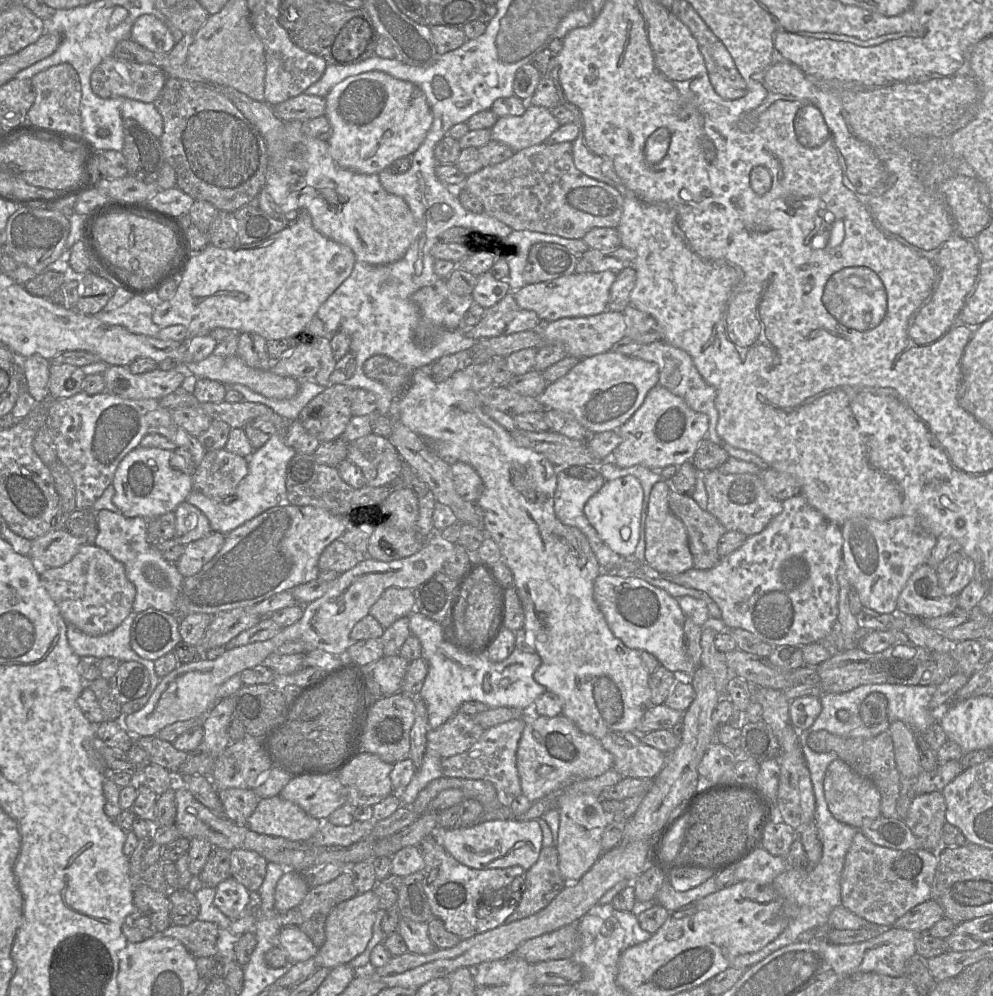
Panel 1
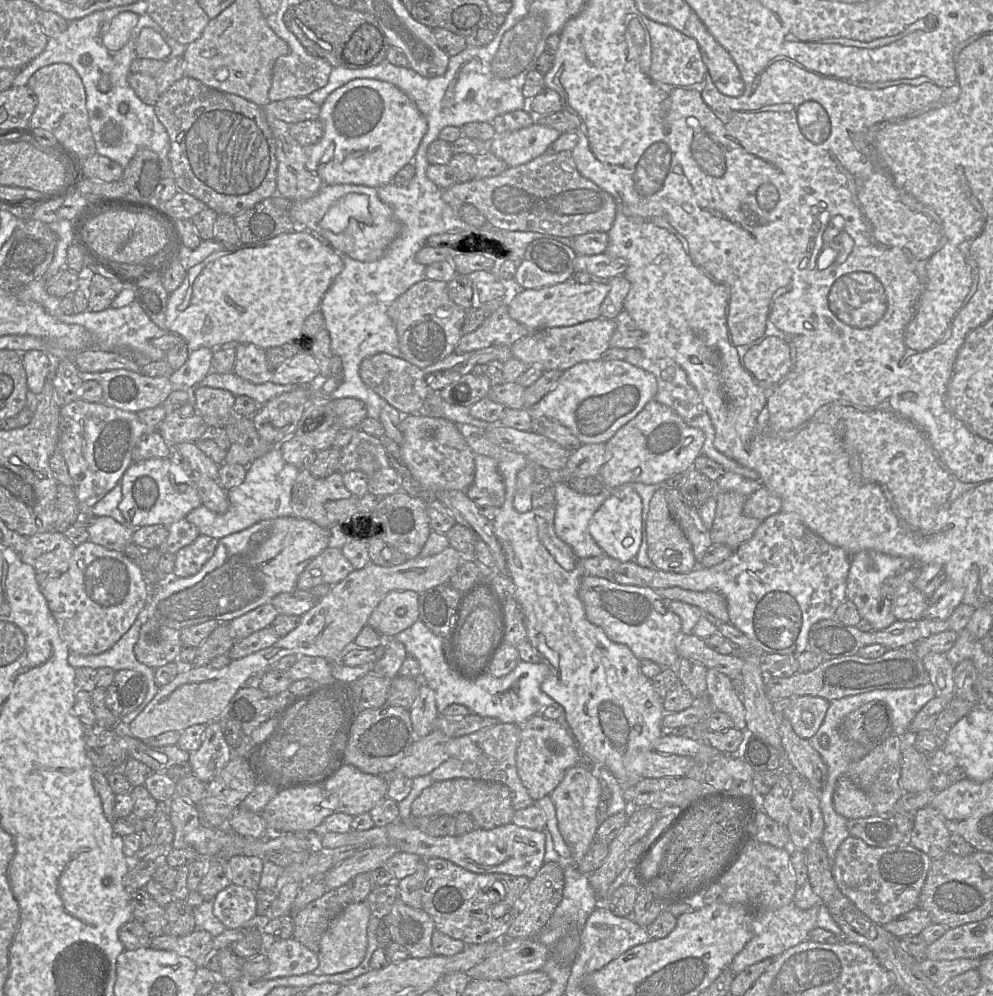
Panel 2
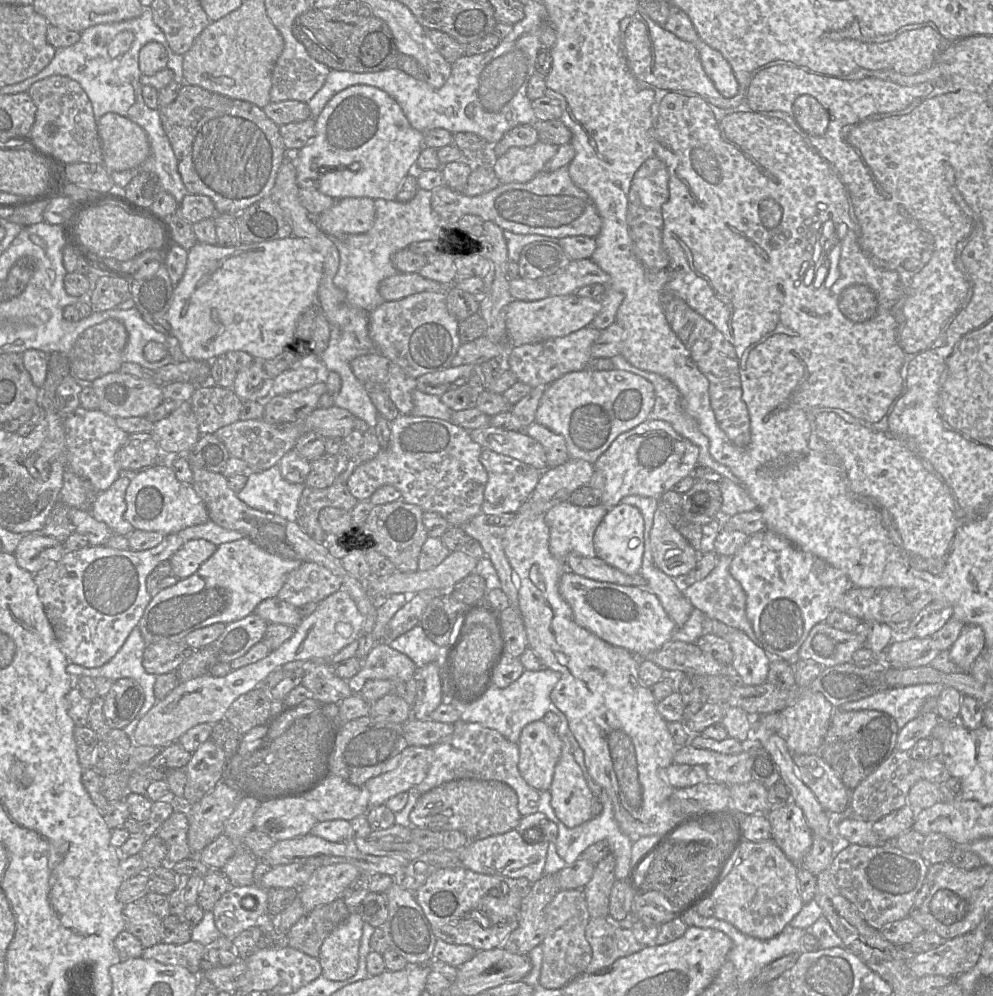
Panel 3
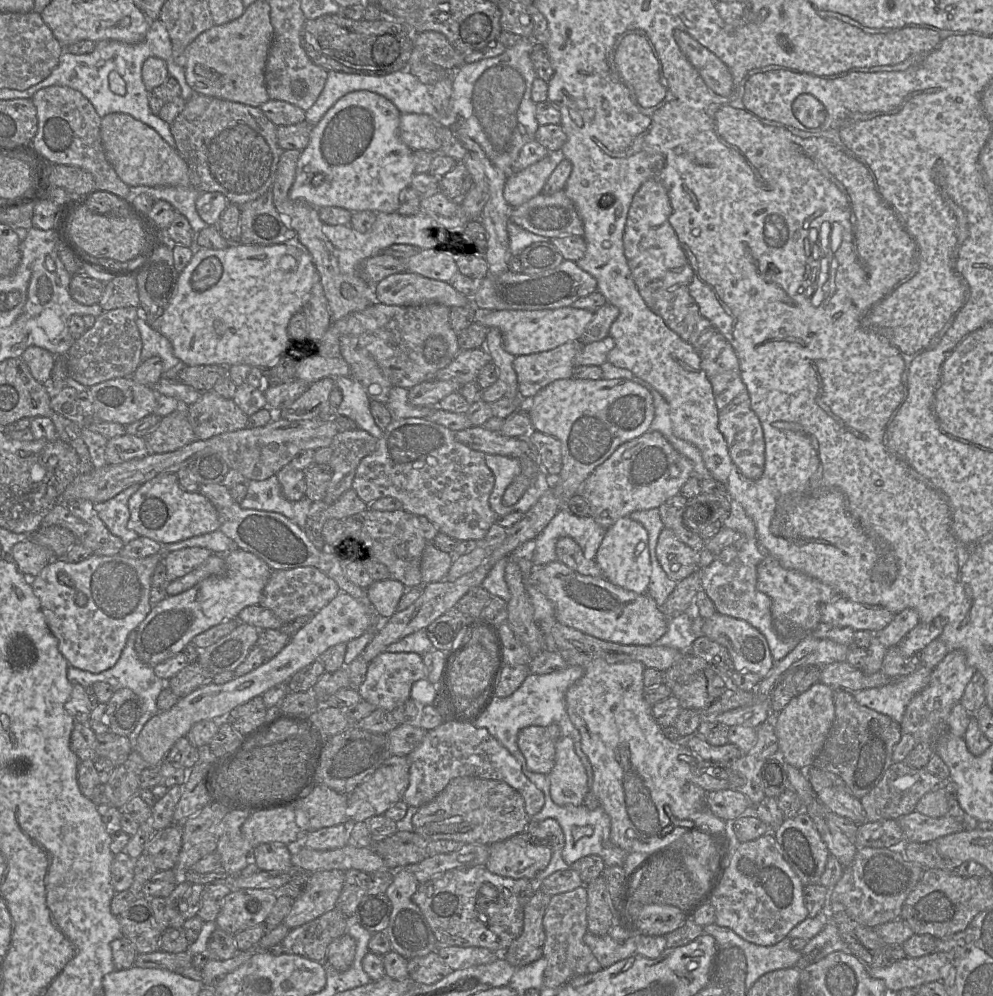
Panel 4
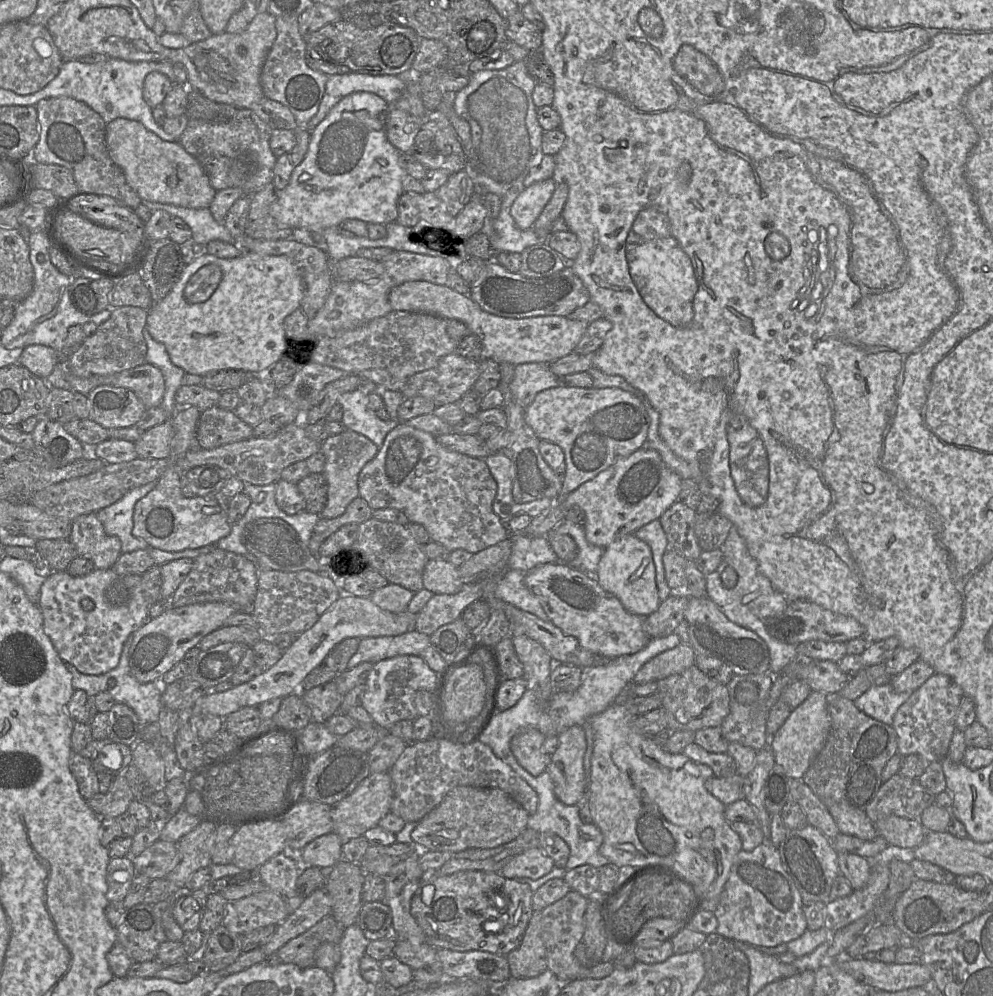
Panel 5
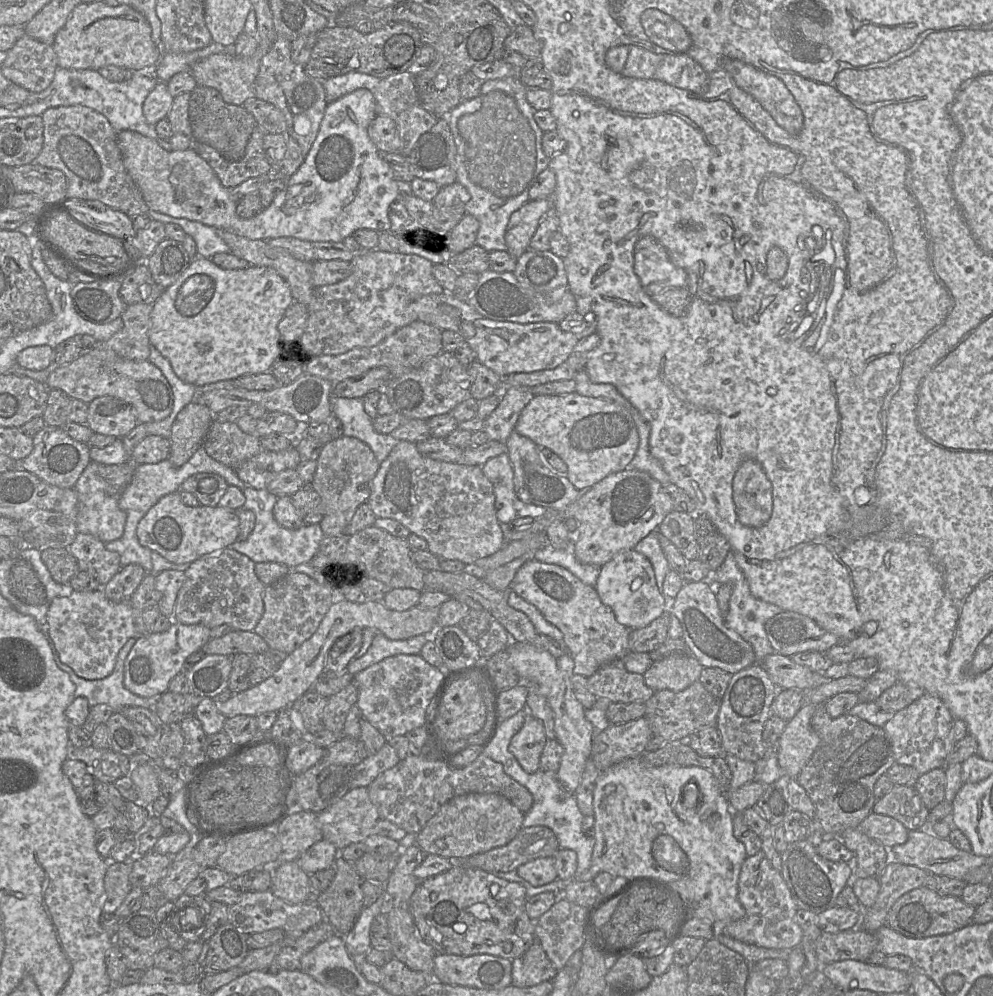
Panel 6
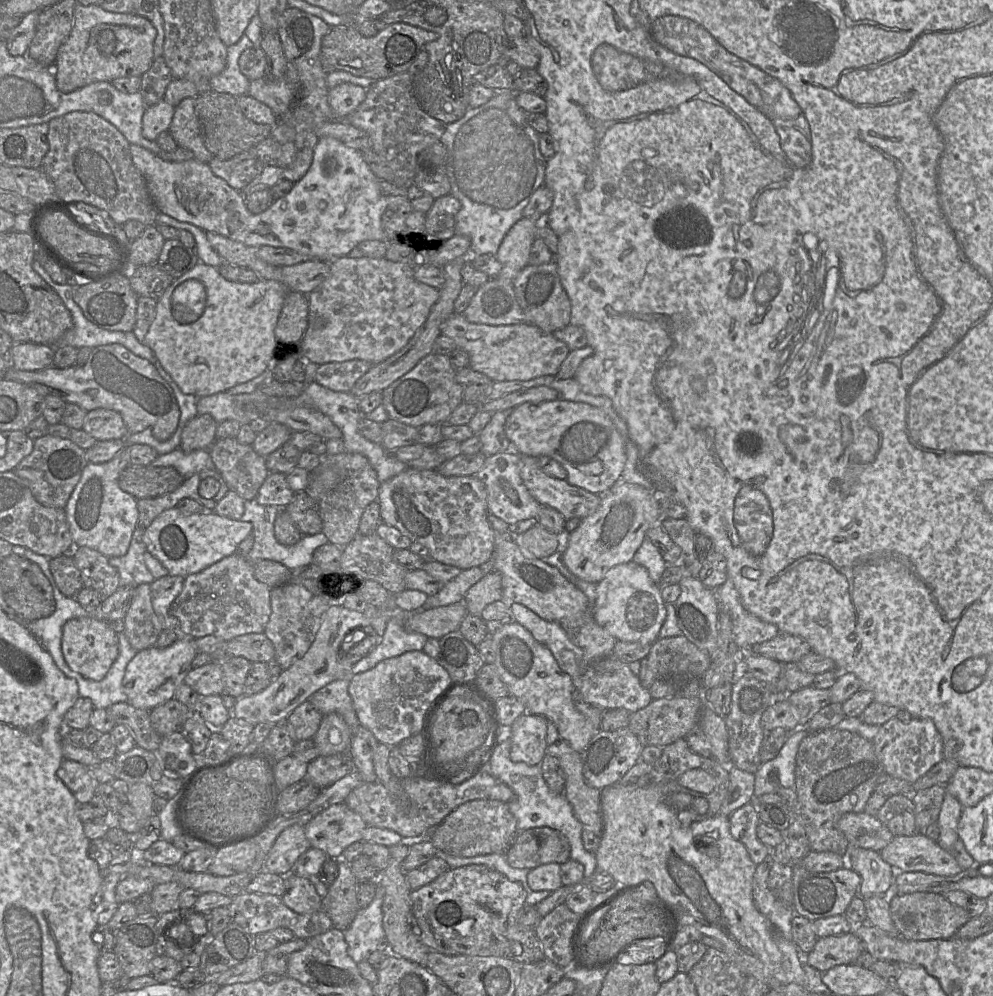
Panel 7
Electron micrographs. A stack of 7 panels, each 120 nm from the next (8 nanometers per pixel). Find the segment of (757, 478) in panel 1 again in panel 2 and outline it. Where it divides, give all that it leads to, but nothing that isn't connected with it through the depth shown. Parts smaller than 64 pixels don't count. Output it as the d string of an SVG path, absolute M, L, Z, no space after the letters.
M737 492L716 494L717 508L711 529L713 543L723 544L735 550L753 537L762 521L744 514L747 498Z

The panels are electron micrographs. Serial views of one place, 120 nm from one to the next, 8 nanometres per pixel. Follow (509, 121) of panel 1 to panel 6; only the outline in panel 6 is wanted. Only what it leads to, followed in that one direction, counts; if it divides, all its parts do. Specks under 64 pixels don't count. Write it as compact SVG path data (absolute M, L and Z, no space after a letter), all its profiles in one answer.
M551 198L529 200L511 214L505 233L509 254L518 259L529 248L539 223L551 207Z

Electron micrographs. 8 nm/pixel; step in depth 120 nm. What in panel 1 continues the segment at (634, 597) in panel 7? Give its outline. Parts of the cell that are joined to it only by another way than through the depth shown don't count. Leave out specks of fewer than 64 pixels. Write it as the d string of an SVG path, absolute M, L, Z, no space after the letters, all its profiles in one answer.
M633 475L606 481L602 488L588 499L584 513L601 540L614 552L633 558L639 542L643 489Z

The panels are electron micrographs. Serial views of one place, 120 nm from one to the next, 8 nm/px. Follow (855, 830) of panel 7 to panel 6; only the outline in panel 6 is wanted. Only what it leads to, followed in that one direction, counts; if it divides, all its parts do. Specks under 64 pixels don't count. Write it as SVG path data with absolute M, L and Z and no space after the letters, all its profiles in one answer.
M871 813L857 828L886 848L904 844L908 840L909 831L906 827L896 819L886 815Z

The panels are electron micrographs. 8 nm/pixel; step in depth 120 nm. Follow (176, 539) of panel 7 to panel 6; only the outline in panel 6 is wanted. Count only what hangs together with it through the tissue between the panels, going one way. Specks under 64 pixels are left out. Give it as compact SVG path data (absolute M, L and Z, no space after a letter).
M176 491L162 497L140 520L137 527L139 543L159 553L166 560L181 565L189 565L204 555L230 547L237 541L239 534L239 518L236 511L221 507L199 505L190 507L182 502L180 492Z

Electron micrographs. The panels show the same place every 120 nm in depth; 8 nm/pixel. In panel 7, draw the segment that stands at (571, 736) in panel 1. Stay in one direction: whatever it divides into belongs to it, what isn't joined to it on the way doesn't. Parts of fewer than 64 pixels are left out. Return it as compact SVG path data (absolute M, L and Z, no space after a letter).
M525 712L509 729L510 758L533 766L540 764L547 754L547 722L541 715Z

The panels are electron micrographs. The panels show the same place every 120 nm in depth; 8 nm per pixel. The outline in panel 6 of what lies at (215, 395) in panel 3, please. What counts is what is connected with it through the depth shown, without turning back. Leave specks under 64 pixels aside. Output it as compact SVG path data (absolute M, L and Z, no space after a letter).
M217 420L213 421L203 447L211 458L234 471L263 450L255 435L244 433L235 422Z

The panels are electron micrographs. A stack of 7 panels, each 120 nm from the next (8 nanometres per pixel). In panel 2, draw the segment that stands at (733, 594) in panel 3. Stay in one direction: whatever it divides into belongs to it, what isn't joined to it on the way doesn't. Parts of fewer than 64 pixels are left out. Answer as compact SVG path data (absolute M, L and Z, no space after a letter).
M667 587L656 590L665 600L678 600L699 607L719 620L729 623L727 602L724 596L715 591L692 591L680 587Z

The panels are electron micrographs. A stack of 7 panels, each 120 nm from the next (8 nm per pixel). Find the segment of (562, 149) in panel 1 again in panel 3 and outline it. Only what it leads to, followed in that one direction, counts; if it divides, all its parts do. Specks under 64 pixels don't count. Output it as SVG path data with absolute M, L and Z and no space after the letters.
M568 166L555 171L543 170L525 183L499 184L478 196L467 196L442 186L431 191L431 206L440 218L450 224L457 224L462 216L471 214L515 234L538 234L558 239L569 236L595 238L602 225L592 198L573 183Z

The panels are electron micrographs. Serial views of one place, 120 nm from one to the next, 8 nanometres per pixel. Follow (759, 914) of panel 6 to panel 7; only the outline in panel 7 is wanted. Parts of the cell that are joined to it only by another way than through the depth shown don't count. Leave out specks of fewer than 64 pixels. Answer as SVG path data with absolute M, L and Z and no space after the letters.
M769 855L764 861L756 865L753 876L753 901L757 909L772 923L778 933L788 941L792 941L792 918L794 908L784 906L778 901L768 888L767 880L770 871Z

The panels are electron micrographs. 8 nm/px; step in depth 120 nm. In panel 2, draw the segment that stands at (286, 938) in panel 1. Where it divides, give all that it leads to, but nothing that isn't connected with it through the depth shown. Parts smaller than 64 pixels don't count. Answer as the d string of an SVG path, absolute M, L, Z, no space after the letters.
M294 938L274 941L263 953L269 959L270 968L262 980L313 973L319 966L317 954Z

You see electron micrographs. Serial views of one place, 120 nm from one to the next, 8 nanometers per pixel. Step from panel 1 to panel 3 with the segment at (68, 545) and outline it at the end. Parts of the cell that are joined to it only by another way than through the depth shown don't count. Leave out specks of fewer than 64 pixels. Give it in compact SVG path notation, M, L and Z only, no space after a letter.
M41 533L25 535L14 557L19 567L34 575L57 563L66 553L63 542Z

